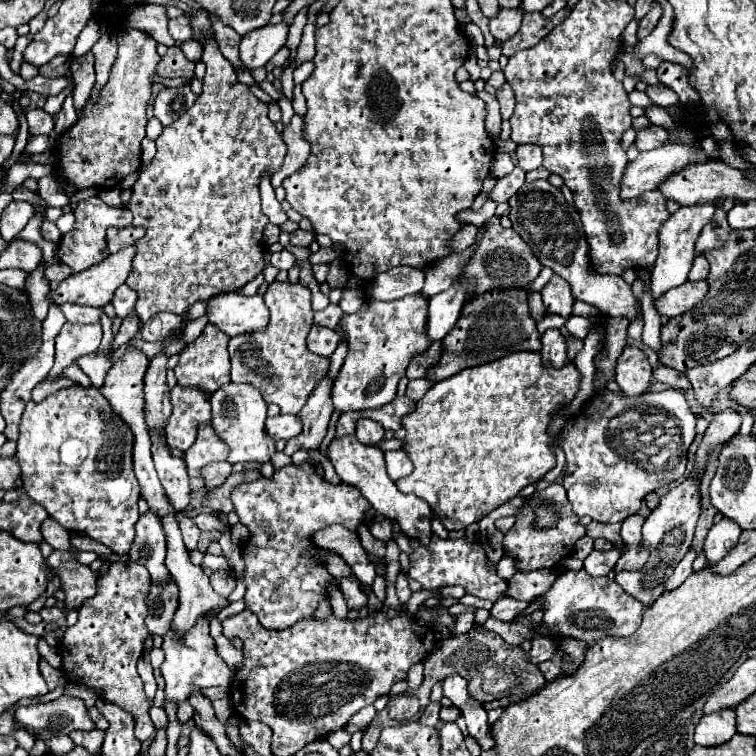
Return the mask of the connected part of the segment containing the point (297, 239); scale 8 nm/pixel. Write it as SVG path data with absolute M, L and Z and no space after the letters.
M296 229L294 233L290 233L290 241L292 245L300 245L300 247L310 247L316 239L314 231L304 231L304 229Z

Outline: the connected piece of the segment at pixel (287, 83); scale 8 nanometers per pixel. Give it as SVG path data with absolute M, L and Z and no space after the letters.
M289 67L284 71L282 75L282 90L285 96L288 98L290 102L293 99L293 89L294 89L294 82L293 82L293 71L296 67Z

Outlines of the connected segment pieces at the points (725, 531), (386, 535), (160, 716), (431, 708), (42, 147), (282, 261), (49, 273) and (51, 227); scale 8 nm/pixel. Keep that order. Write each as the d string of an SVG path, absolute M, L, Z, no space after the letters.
M722 519L712 525L708 531L708 537L704 541L704 551L708 557L708 563L718 563L732 547L736 547L736 539L740 539L740 527L732 523L732 519Z
M389 522L374 523L369 529L376 539L389 540L392 538L392 526Z
M150 703L150 719L156 727L166 727L168 725L168 717L164 713L162 707L156 707L154 703Z
M428 703L428 707L422 711L422 715L420 715L420 723L424 723L424 725L436 725L438 721L440 721L440 717L438 717L438 713L440 713L440 703Z
M36 135L36 137L32 137L30 143L26 145L24 153L28 153L28 155L32 155L32 153L42 153L42 151L46 151L48 147L50 147L48 135Z
M282 249L278 253L272 253L272 257L270 257L270 265L278 267L278 269L284 269L284 271L288 271L294 265L294 261L296 261L294 255L290 251L286 251L286 249Z
M54 263L54 265L50 265L48 269L46 269L46 277L48 277L48 281L62 281L62 279L66 279L68 275L72 275L72 269L70 267L64 267L64 265L58 265L58 263Z
M44 221L44 223L42 223L40 233L42 233L42 237L44 237L46 241L52 241L52 243L58 243L58 241L60 241L60 235L62 235L62 233L58 231L56 223L50 223L50 221Z

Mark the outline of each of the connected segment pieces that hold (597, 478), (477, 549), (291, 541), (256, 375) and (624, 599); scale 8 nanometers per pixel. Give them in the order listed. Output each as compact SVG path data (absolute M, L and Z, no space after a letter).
M666 389L660 393L648 391L638 397L604 391L594 397L586 411L572 419L574 421L564 427L560 441L560 447L566 453L562 485L566 487L568 501L578 517L588 515L602 523L624 521L628 515L634 515L640 509L648 493L674 485L686 473L686 453L696 437L696 415L690 411L682 391L678 389Z
M432 533L432 539L428 545L420 543L418 539L410 539L410 571L408 575L416 579L422 589L438 589L444 585L460 585L466 589L468 595L474 595L478 599L496 601L502 599L508 591L508 579L502 579L496 571L496 565L488 561L488 555L484 551L484 545L480 541L468 541L462 539L440 539L436 533Z
M300 463L300 465L286 465L282 469L276 469L272 479L256 479L250 483L240 483L232 489L232 503L234 511L240 517L240 523L250 529L250 539L242 545L242 559L246 563L242 581L246 583L246 595L244 603L246 609L252 611L260 625L264 629L288 629L296 625L300 619L308 619L314 615L320 603L330 603L328 587L336 583L336 579L328 573L328 569L322 565L320 557L316 555L322 551L314 545L312 537L316 531L330 527L330 525L344 525L352 533L358 531L358 527L366 517L366 511L372 507L360 493L360 489L348 485L348 483L328 483L326 477L318 473L318 469L312 463Z
M270 283L264 303L270 309L268 329L262 333L232 337L228 343L232 381L254 385L264 395L266 403L276 403L280 407L282 415L296 415L308 401L316 383L326 375L330 361L306 347L306 335L312 325L312 307L310 291L302 283Z
M586 569L580 571L562 571L554 585L540 595L542 599L542 621L544 627L552 633L560 633L572 639L594 643L602 637L616 635L626 637L636 631L642 619L644 605L628 595L618 583L608 577L592 577Z

